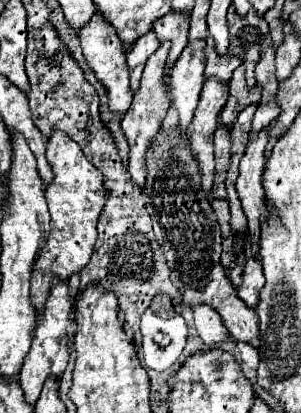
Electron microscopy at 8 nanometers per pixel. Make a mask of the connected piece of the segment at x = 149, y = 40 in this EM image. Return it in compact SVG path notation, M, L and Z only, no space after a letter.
M147 32L145 36L137 38L135 44L131 46L131 50L127 52L127 64L129 64L129 72L131 72L131 90L135 92L139 88L139 80L145 68L147 58L159 48L159 40L155 36L155 32Z

